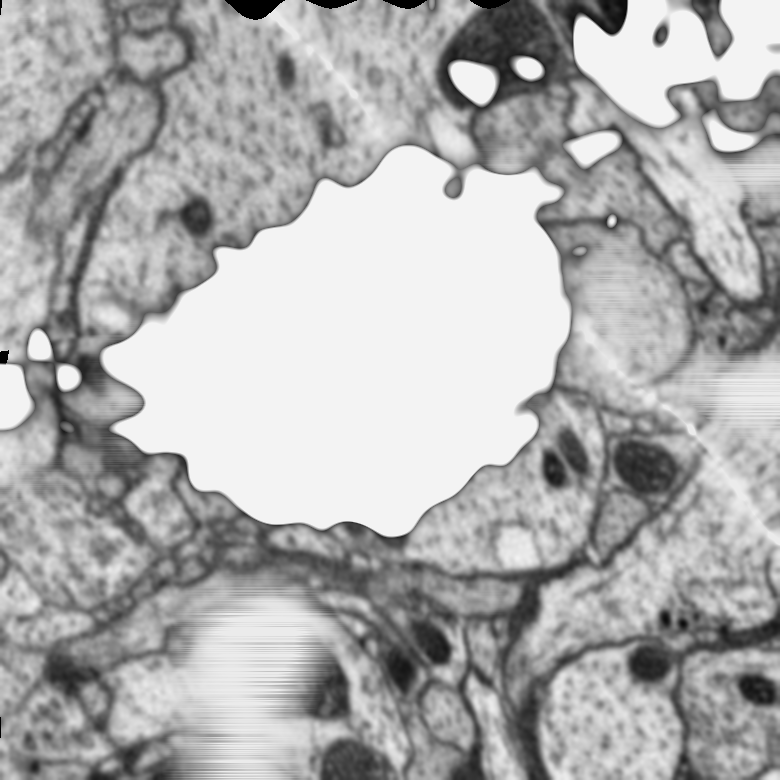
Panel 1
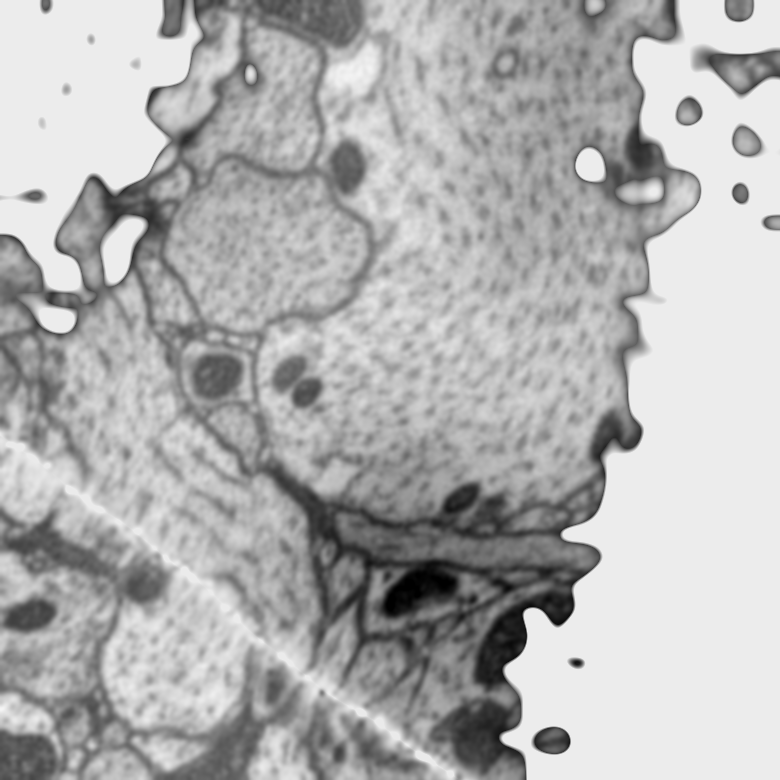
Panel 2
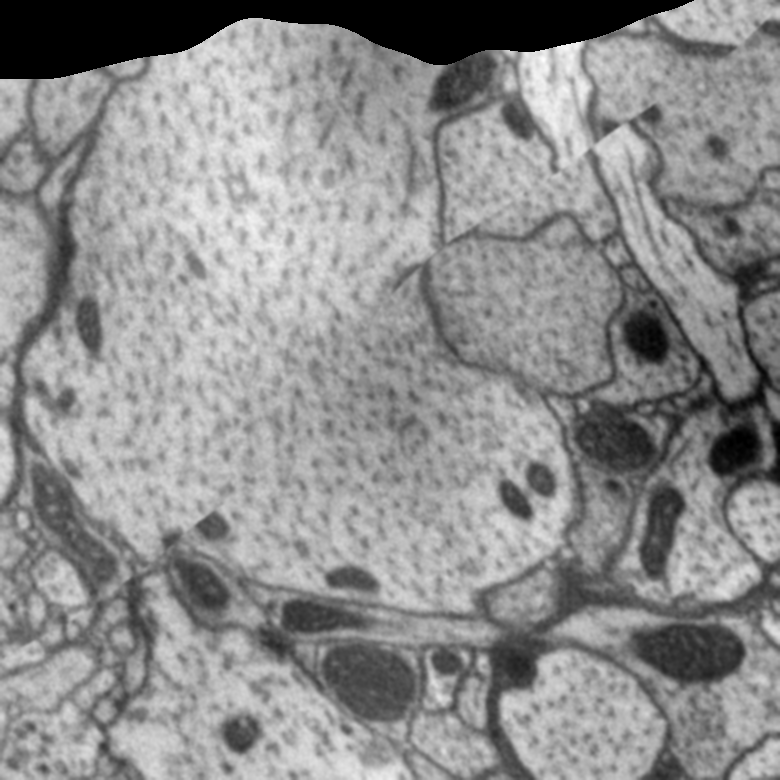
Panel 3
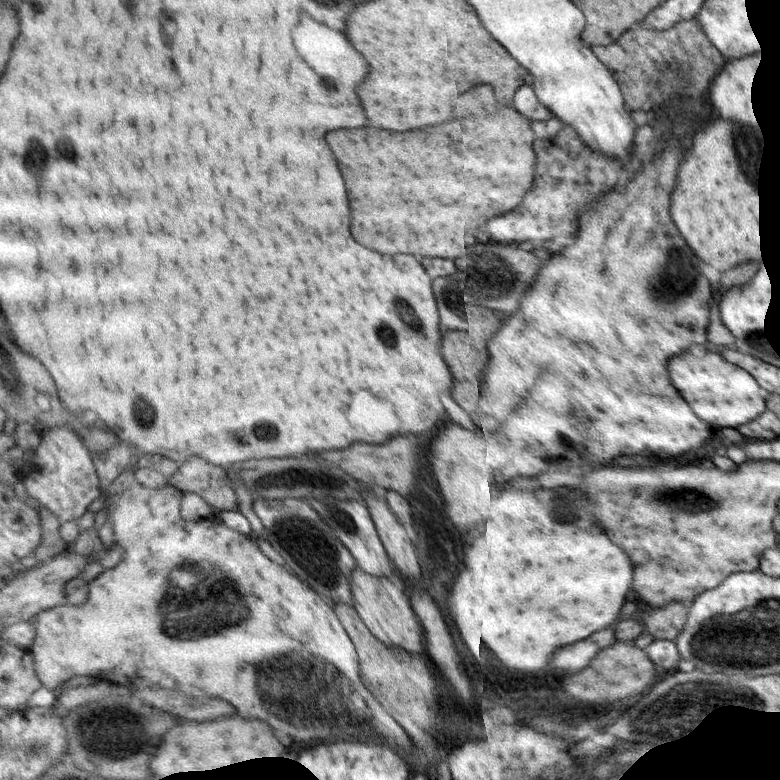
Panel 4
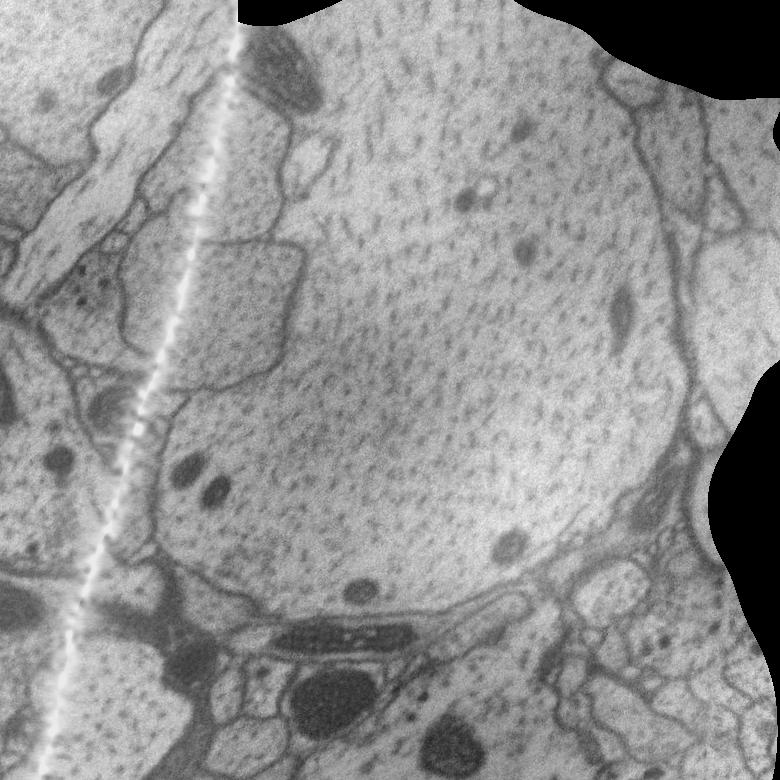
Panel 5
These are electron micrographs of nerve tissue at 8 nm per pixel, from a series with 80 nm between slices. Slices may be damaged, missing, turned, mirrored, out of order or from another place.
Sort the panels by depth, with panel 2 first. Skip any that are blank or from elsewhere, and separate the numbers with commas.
2, 1, 4, 5, 3

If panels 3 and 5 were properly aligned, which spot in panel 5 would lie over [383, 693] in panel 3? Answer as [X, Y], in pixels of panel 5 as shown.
[316, 710]

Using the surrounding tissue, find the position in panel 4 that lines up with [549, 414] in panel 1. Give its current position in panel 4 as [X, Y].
[375, 277]

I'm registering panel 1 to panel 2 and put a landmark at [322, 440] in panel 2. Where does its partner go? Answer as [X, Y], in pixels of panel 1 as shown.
[534, 511]

